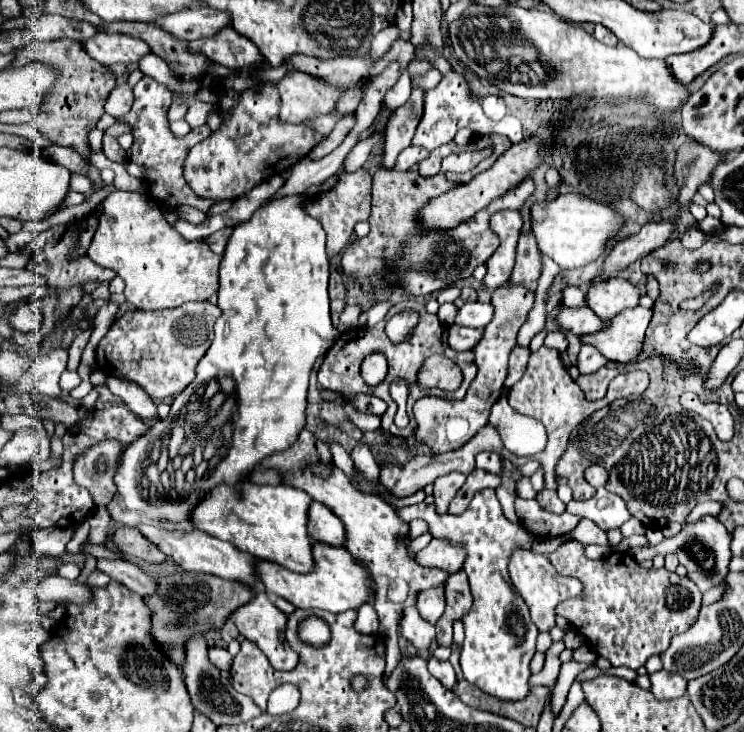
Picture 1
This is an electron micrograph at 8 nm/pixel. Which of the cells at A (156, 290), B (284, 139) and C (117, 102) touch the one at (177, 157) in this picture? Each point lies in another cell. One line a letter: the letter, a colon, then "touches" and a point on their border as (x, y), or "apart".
A: touches (154, 199)
B: touches (184, 175)
C: touches (131, 106)

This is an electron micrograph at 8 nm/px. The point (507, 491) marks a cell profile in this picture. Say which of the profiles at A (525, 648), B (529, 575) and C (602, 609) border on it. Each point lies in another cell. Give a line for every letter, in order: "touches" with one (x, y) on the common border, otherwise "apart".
A: touches (502, 509)
B: apart
C: apart

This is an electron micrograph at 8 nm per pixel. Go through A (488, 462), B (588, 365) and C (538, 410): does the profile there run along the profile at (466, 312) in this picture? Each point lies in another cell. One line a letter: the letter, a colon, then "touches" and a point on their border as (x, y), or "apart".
A: apart
B: apart
C: apart

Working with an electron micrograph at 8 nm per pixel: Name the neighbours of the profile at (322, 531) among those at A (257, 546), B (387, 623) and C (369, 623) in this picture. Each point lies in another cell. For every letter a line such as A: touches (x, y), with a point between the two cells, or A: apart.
A: touches (307, 521)
B: touches (335, 515)
C: apart

